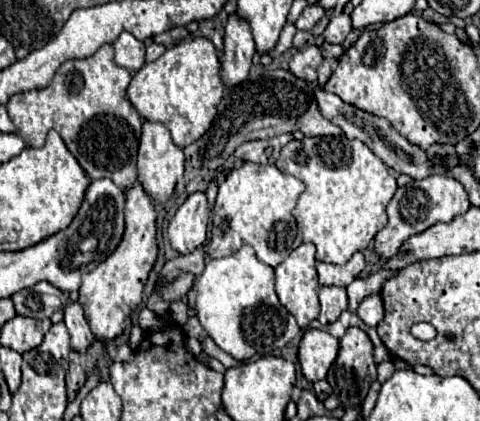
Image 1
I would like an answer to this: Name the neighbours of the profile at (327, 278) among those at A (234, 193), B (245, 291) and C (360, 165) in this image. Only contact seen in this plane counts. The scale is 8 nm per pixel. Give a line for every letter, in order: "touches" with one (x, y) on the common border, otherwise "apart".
A: apart
B: apart
C: touches (341, 264)

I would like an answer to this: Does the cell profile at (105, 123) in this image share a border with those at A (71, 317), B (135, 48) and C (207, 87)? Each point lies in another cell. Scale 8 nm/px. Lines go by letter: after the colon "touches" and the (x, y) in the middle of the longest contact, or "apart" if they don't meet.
A: apart
B: touches (117, 63)
C: touches (130, 101)

